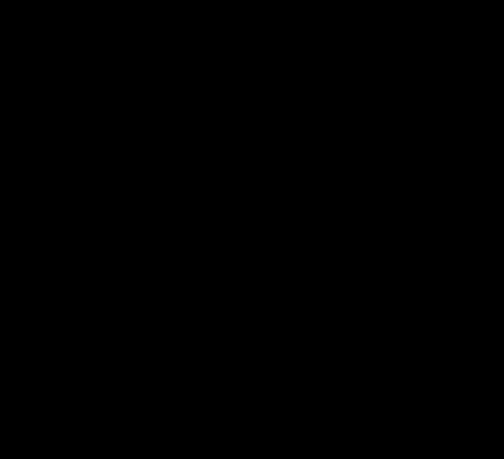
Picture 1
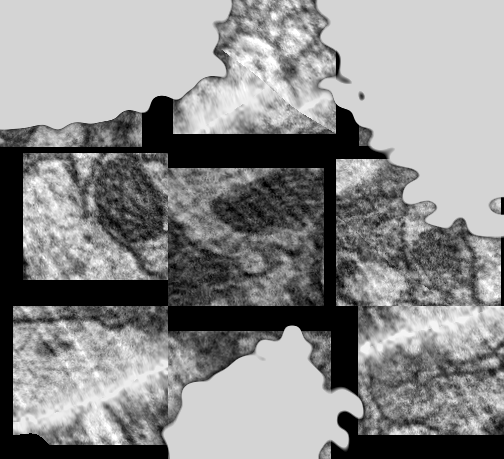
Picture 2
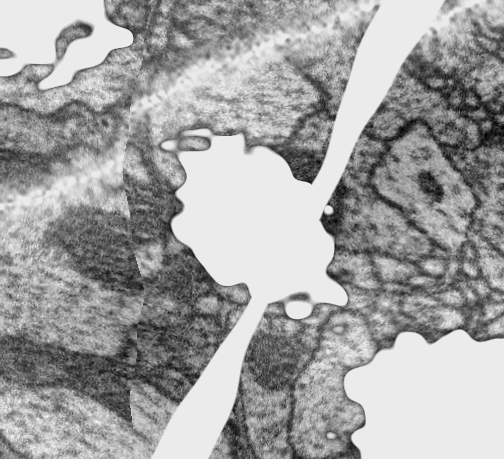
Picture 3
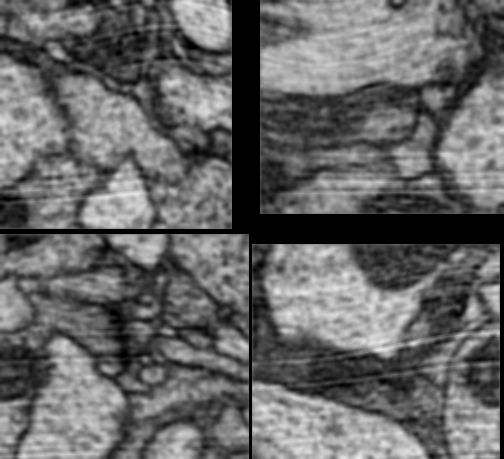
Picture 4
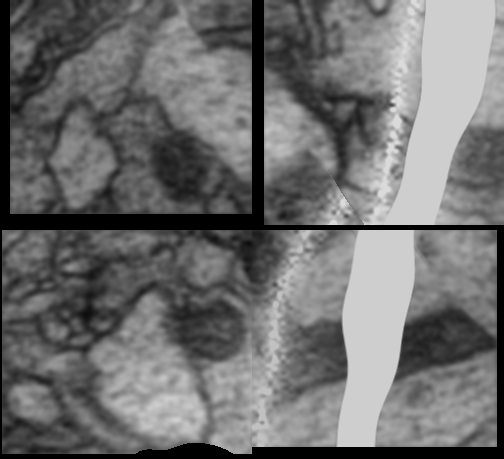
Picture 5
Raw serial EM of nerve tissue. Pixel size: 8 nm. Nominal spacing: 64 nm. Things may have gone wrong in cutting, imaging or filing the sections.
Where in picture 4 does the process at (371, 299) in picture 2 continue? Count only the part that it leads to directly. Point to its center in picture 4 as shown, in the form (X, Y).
(2, 305)

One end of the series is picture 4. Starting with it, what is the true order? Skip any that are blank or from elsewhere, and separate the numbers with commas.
4, 5, 3, 2

